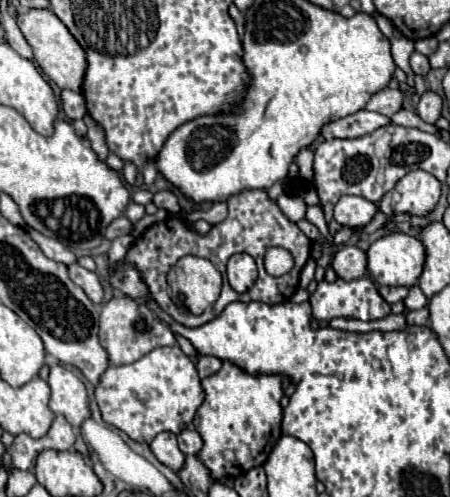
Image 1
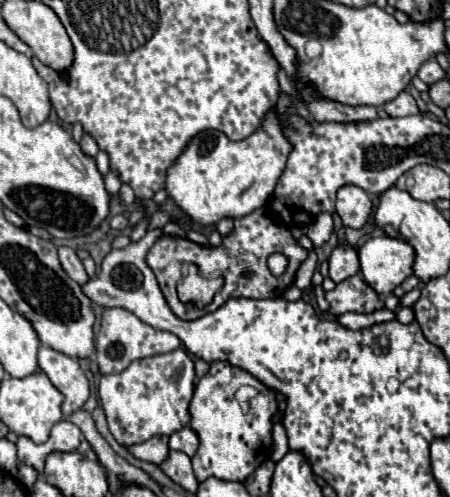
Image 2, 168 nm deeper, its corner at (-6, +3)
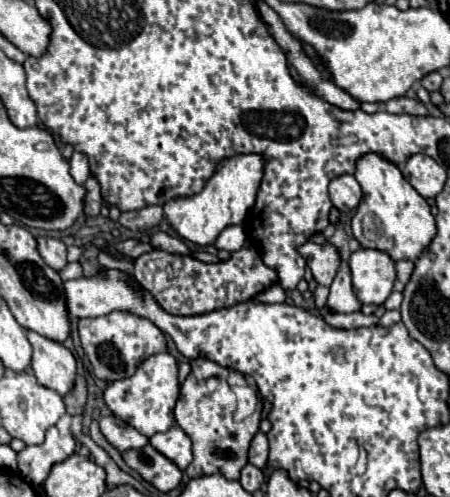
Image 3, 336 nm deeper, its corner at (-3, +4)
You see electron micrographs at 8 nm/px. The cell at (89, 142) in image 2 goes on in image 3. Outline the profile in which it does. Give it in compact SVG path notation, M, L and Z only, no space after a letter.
M75 152L69 164L71 164L71 176L73 176L73 180L75 180L77 184L81 184L81 186L83 186L83 184L85 184L85 180L89 178L89 162L87 162L85 154Z

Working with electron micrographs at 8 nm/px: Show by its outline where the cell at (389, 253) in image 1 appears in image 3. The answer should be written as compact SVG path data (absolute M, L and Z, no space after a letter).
M357 250L349 266L357 300L361 304L383 304L393 290L395 262L379 250Z

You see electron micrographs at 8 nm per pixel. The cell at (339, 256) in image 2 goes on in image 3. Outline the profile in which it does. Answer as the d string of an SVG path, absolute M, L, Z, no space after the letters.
M307 242L299 248L299 254L305 258L315 282L321 286L331 286L331 282L337 274L339 262L341 262L337 248L331 244L319 246L319 244Z

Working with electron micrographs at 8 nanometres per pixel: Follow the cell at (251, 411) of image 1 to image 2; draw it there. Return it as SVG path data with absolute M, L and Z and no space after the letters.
M224 361L212 363L210 371L196 385L190 403L190 415L192 429L200 437L200 447L192 457L198 481L206 481L208 477L224 481L244 481L258 465L262 465L272 455L272 417L278 411L276 393L260 391L250 401L250 409L244 413L240 409L240 403L236 401L236 391L244 385L250 385L254 389L268 389L250 373Z

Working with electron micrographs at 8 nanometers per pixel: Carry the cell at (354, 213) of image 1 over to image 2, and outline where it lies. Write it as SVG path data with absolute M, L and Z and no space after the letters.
M346 185L338 191L336 213L346 227L362 229L372 215L372 201L364 189L356 185Z

